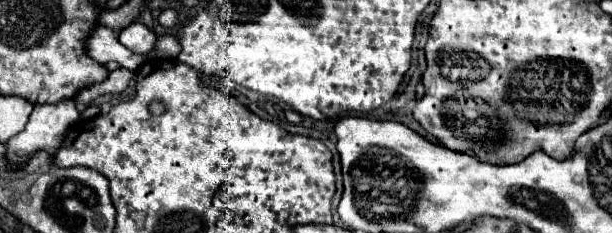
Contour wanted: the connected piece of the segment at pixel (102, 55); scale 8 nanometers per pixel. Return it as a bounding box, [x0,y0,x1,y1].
[87,25,147,71]

